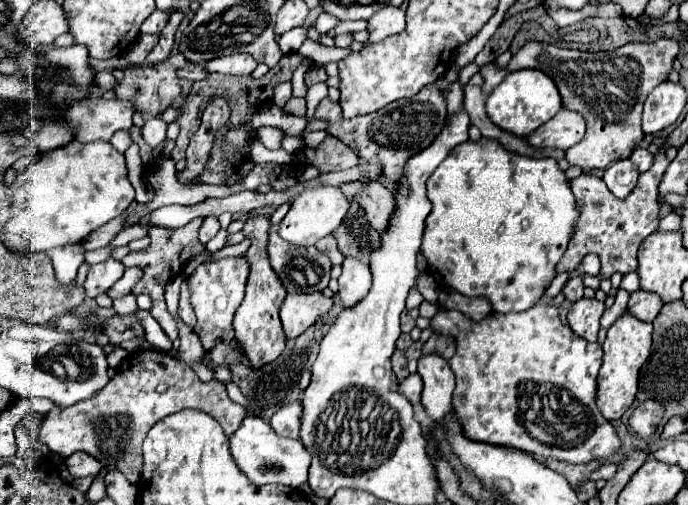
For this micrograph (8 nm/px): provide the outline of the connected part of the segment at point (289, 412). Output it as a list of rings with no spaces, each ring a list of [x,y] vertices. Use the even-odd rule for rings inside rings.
[[[293,402],[289,406],[283,406],[279,412],[275,412],[269,422],[279,436],[299,438],[299,420],[301,420],[301,404]]]

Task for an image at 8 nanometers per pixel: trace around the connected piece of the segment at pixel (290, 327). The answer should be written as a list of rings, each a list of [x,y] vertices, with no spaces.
[[[287,294],[281,306],[281,322],[287,338],[297,338],[309,326],[317,322],[319,316],[327,314],[333,306],[333,298],[315,294]]]

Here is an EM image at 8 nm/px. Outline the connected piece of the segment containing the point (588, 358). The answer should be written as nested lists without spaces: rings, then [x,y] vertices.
[[[551,300],[537,304],[525,312],[507,312],[507,314],[499,314],[499,312],[491,312],[487,314],[483,320],[475,322],[471,318],[467,318],[463,312],[457,310],[441,310],[435,314],[435,318],[431,320],[431,326],[435,332],[439,334],[449,334],[455,338],[457,344],[457,352],[455,356],[449,360],[453,374],[457,376],[457,386],[453,392],[453,408],[457,408],[457,416],[465,428],[465,436],[469,436],[471,440],[479,440],[479,442],[489,442],[489,444],[499,444],[499,446],[511,446],[511,448],[521,448],[525,452],[531,452],[535,456],[543,456],[543,458],[555,458],[555,460],[563,460],[569,464],[587,464],[589,460],[603,460],[609,458],[613,454],[617,454],[621,450],[621,440],[617,436],[617,430],[609,424],[609,420],[605,420],[597,408],[597,372],[601,366],[601,356],[603,356],[603,348],[597,342],[585,342],[581,340],[581,336],[577,336],[569,326],[565,326],[559,320],[557,314],[557,306],[553,306]]]

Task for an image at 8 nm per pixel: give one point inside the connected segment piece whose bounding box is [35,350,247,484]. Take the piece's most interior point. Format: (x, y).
(149, 385)

